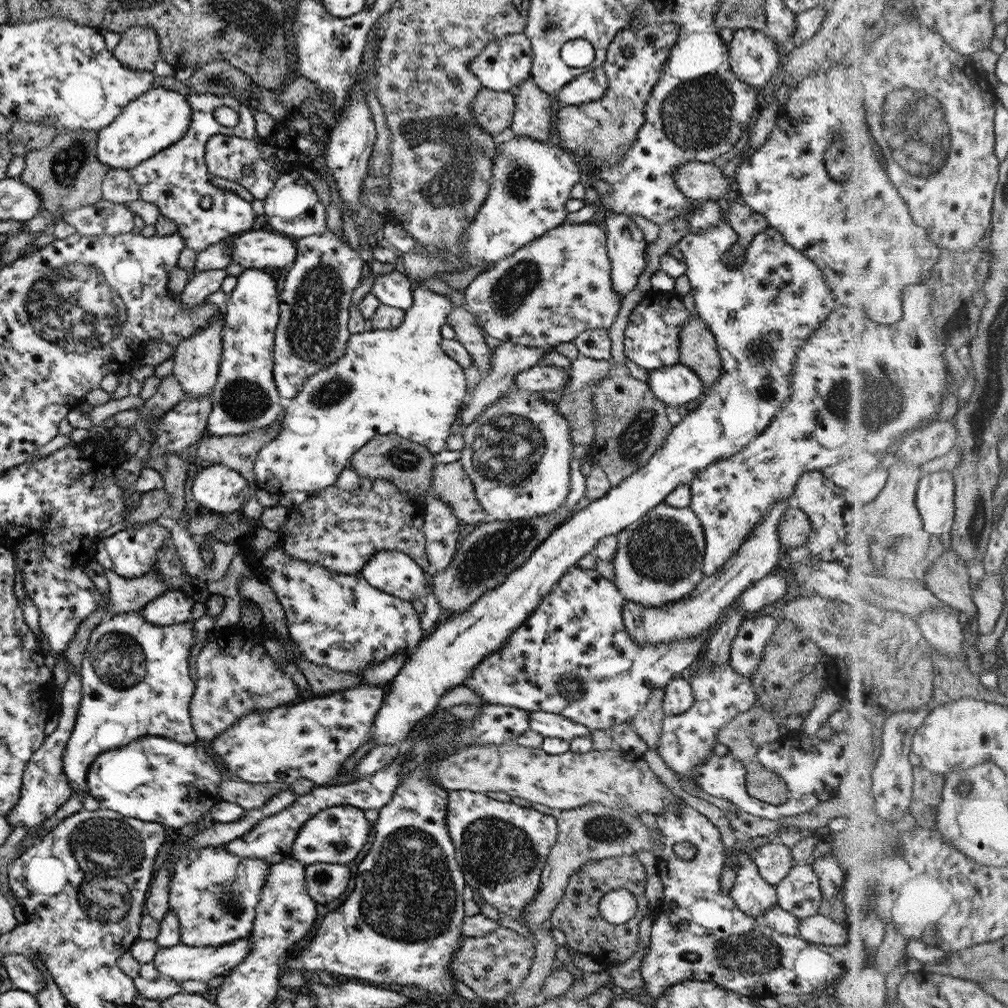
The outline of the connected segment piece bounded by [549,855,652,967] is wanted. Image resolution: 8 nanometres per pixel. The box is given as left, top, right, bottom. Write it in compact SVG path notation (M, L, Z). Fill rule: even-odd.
M635 855L589 860L569 876L563 896L559 897L551 912L551 926L564 934L565 943L571 949L590 956L603 967L627 960L638 948L639 922L647 910L652 909L644 896L645 878L646 871ZM618 889L627 890L637 901L635 915L623 924L609 925L601 919L597 904L607 892Z

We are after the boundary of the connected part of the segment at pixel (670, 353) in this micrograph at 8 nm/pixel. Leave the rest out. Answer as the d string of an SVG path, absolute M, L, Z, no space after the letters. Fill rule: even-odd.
M650 289L631 309L624 328L623 352L631 362L645 371L653 371L679 363L679 333L689 320L689 311L674 292Z

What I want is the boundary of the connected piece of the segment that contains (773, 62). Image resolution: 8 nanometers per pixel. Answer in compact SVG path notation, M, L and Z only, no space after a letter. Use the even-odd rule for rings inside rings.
M739 29L727 45L731 72L745 84L761 88L777 74L779 57L773 40L762 30Z

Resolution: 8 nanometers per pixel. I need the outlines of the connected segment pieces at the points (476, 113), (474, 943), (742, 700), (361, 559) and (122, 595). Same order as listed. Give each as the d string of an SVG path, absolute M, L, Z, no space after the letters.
M481 87L470 104L470 115L483 132L495 136L510 126L514 109L512 90L493 91Z
M499 926L485 936L465 937L454 952L450 971L456 980L469 987L477 997L491 1005L501 1005L503 997L511 994L526 977L534 954L534 940L530 941L513 930Z
M729 663L707 667L705 672L693 672L687 681L693 693L692 705L674 717L663 717L656 754L669 770L685 778L691 777L695 782L694 770L712 753L718 730L737 713L743 713L751 708L755 704L756 692L750 679L737 674Z
M329 485L319 489L315 498L290 506L287 521L279 531L281 546L288 557L328 568L336 573L355 574L380 550L398 550L411 557L422 571L431 566L425 556L423 527L424 504L411 504L405 492L382 497L359 487L352 491Z
M104 569L109 586L108 614L117 616L133 610L140 610L157 595L171 591L168 584L158 578L154 571L140 577L126 579L110 569Z

